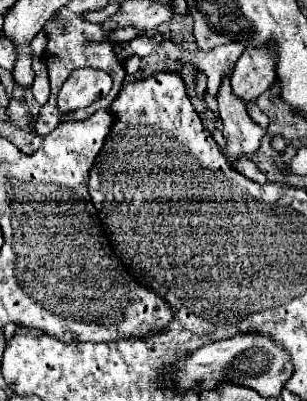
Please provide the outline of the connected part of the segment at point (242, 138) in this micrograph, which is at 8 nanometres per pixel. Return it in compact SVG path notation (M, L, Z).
M226 78L218 92L218 114L222 118L222 134L226 144L222 152L232 168L236 168L238 158L250 158L258 148L264 136L264 128L260 128L246 112L242 100L238 100L230 90L230 80Z

